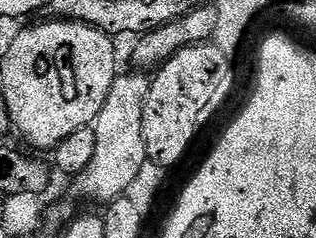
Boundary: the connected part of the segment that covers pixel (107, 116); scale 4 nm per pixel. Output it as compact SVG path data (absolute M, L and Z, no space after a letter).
M146 73L134 74L138 75L115 74L112 89L104 101L104 109L100 109L100 113L94 118L92 126L96 133L96 154L92 157L92 165L88 165L88 169L84 169L84 173L80 173L73 180L74 191L82 199L91 199L94 203L109 205L114 200L123 198L132 181L136 181L140 169L144 169L148 161L144 145L144 105L150 92L151 76Z

